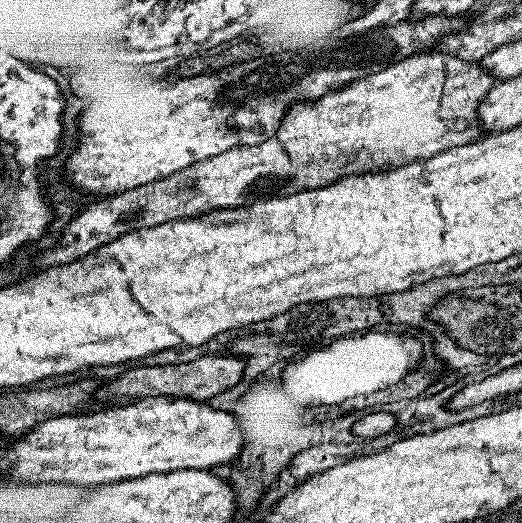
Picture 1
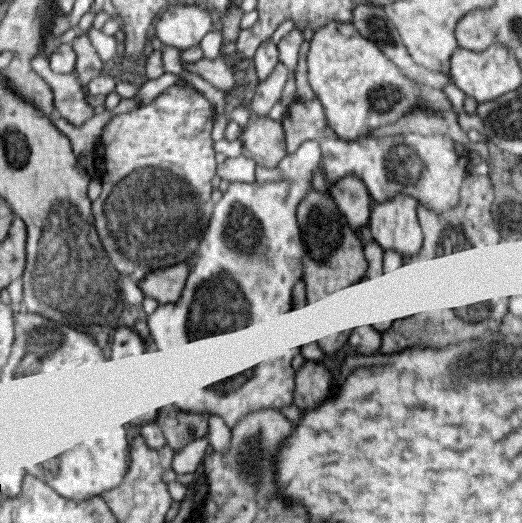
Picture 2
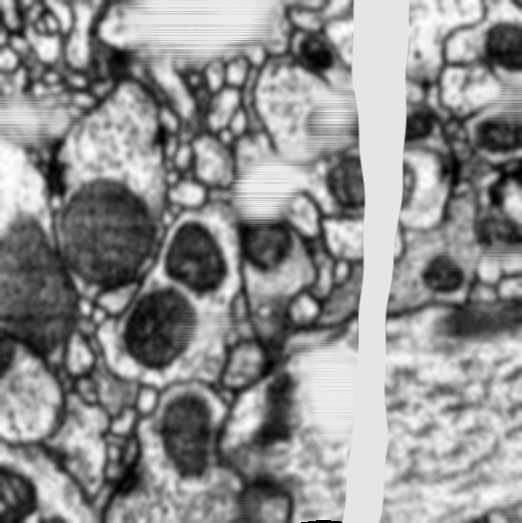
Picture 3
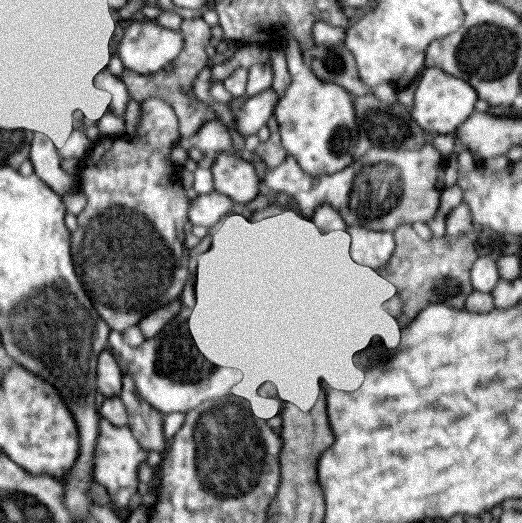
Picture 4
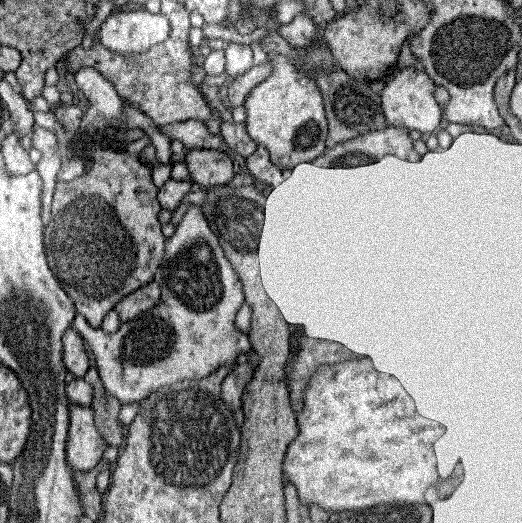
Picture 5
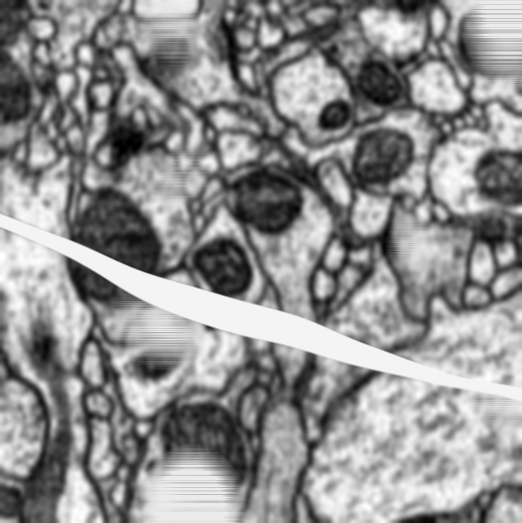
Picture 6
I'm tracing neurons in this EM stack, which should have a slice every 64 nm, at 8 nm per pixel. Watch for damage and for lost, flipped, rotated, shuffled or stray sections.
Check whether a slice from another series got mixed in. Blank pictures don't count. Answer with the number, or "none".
1

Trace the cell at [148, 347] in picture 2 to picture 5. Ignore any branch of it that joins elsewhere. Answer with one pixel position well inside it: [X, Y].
[106, 409]

